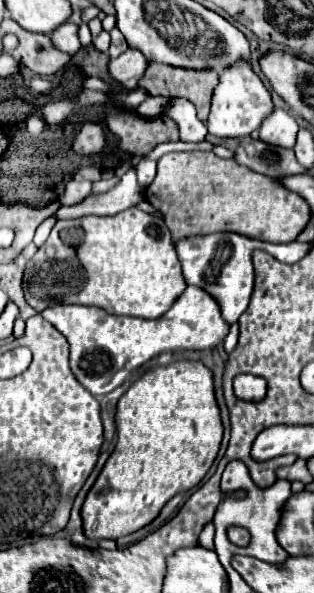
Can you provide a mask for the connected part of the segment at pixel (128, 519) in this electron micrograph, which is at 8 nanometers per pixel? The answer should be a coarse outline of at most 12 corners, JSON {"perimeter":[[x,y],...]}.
{"perimeter":[[186,360],[118,400],[84,536],[150,524],[206,476],[224,432]]}

